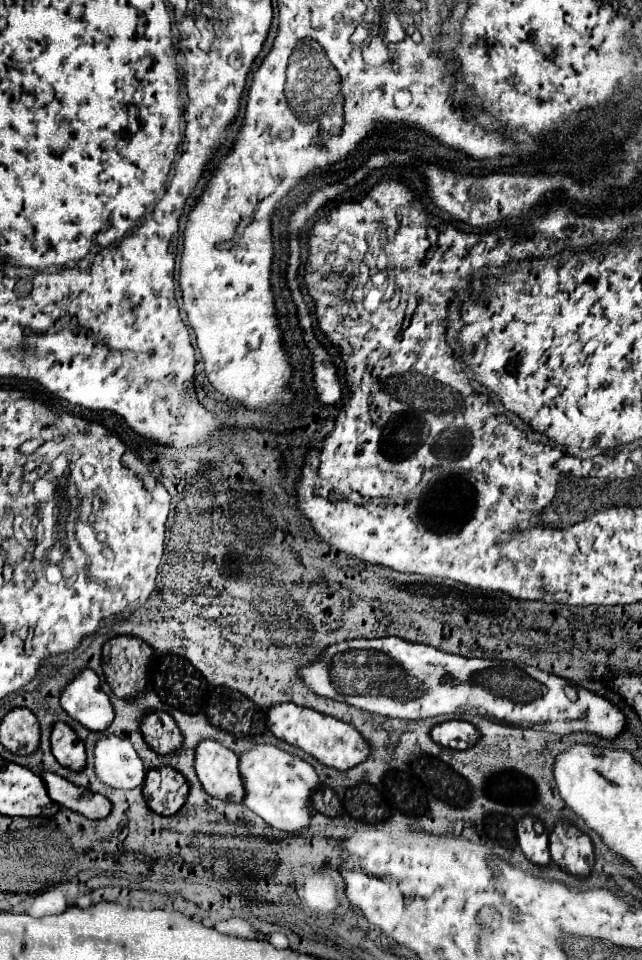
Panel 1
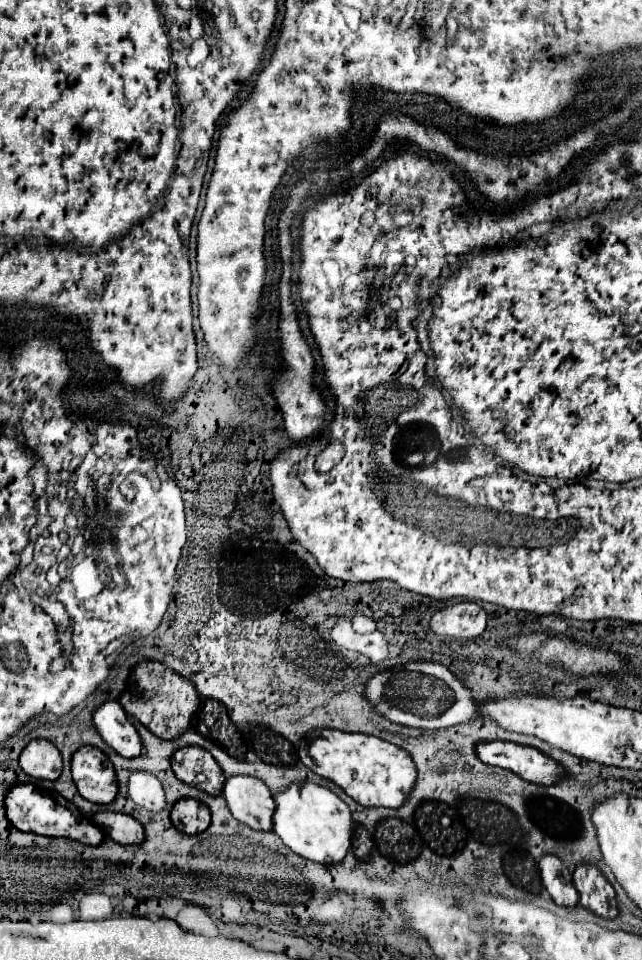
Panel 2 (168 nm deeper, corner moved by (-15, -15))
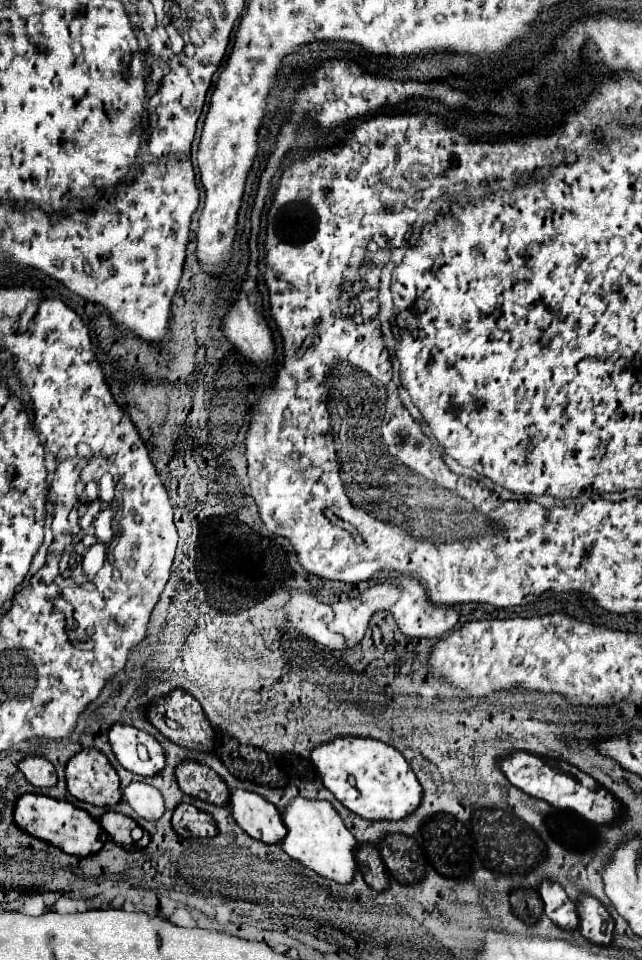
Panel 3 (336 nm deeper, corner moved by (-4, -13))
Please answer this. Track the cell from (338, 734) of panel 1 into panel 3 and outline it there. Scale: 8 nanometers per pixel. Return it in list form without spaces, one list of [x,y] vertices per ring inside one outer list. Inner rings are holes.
[[[342,737],[316,747],[310,759],[334,797],[364,819],[400,821],[412,815],[422,801],[422,787],[414,771],[406,759],[386,743],[360,737]]]

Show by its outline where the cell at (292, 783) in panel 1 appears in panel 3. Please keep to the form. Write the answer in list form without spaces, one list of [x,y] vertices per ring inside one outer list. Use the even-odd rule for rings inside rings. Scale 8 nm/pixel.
[[[298,797],[282,811],[282,819],[288,829],[288,835],[282,841],[282,849],[292,859],[300,861],[318,875],[342,885],[354,879],[354,875],[358,873],[358,863],[354,857],[358,841],[346,829],[346,825],[342,823],[340,815],[332,809],[332,805],[328,805],[328,801],[308,801]]]

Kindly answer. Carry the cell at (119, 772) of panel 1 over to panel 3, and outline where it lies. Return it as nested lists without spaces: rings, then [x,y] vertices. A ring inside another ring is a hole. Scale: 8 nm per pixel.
[[[144,781],[130,783],[124,789],[124,799],[136,811],[138,817],[148,819],[148,821],[160,819],[164,815],[164,809],[166,809],[162,795],[152,785],[148,785]]]

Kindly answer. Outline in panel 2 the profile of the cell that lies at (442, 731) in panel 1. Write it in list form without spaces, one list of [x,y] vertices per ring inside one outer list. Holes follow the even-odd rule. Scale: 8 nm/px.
[[[483,741],[475,747],[477,757],[487,765],[511,769],[531,783],[551,785],[563,777],[563,769],[537,749],[509,743],[509,741]]]

